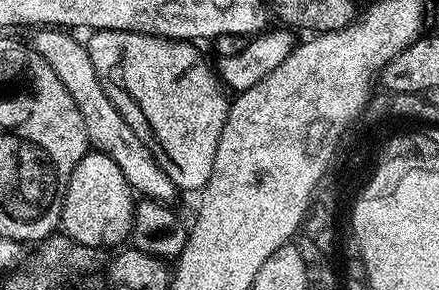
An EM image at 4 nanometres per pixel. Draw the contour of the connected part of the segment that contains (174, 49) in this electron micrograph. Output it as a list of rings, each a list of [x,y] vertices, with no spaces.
[[[97,30],[86,39],[85,45],[97,68],[97,76],[117,112],[137,132],[137,136],[155,157],[155,163],[165,172],[172,187],[202,191],[213,172],[213,160],[217,160],[217,144],[221,140],[221,128],[227,119],[229,98],[216,71],[201,58],[194,45],[180,41],[171,43],[151,34],[137,34],[133,30]]]

